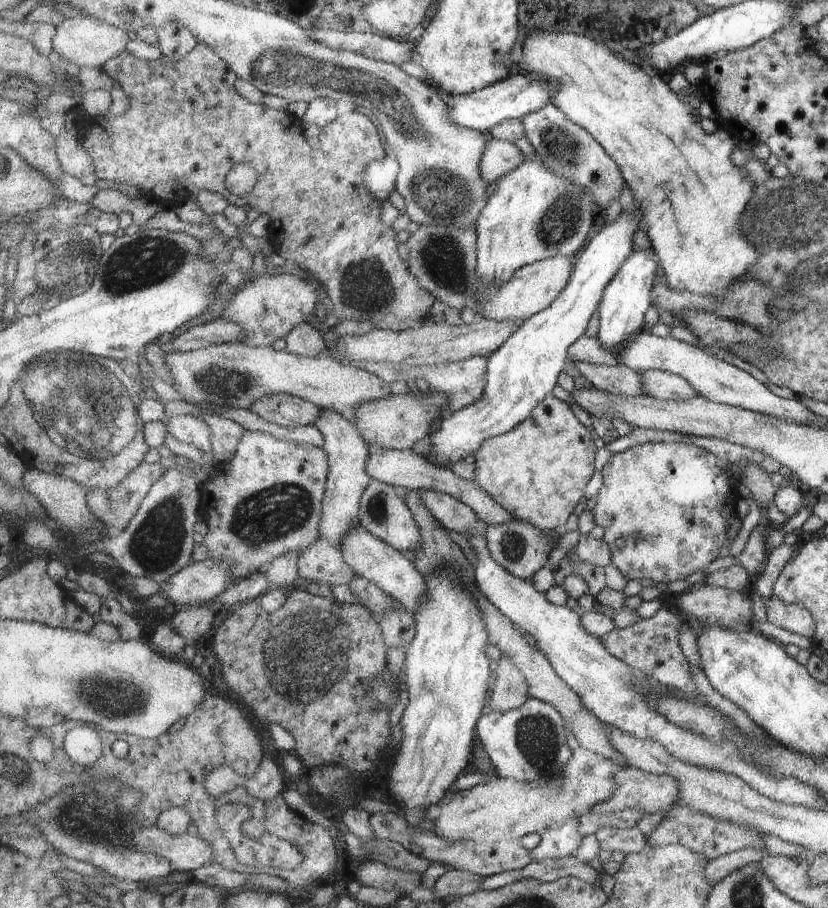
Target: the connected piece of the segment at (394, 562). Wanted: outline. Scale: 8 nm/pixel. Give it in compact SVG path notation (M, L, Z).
M361 520L360 523L356 523L345 534L339 549L342 551L346 562L350 564L358 575L374 581L387 593L402 601L408 612L414 614L418 610L419 604L425 597L425 592L428 591L427 588L429 586L426 582L426 576L421 573L421 569L417 567L414 561L408 560L401 550L382 540L382 537L376 536L361 523Z

